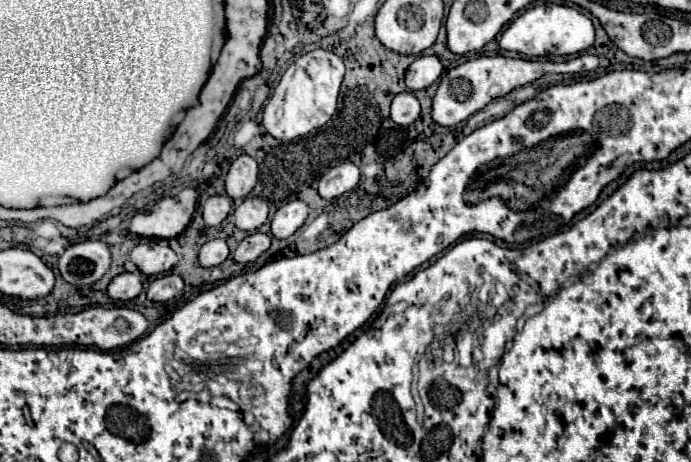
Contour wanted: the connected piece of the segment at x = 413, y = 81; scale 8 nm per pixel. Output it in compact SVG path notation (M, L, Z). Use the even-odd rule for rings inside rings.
M422 55L408 67L408 71L406 71L406 85L412 91L426 89L434 81L438 81L442 71L444 71L444 67L442 67L442 63L440 63L440 59L436 55Z

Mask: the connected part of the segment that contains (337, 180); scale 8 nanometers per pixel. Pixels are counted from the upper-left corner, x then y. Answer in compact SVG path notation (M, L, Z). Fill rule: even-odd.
M342 163L338 167L332 167L328 173L320 177L318 193L324 199L334 199L344 195L346 191L352 191L360 181L360 169L354 163Z

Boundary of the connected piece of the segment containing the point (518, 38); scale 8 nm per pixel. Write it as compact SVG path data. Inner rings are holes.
M540 3L540 5L526 9L522 15L518 15L510 23L510 27L502 33L500 49L524 53L528 57L544 57L544 55L552 55L552 53L572 55L572 53L580 53L580 51L586 51L588 47L592 47L594 39L596 39L594 25L584 13L580 13L574 7L560 5L560 3L550 3L550 5Z

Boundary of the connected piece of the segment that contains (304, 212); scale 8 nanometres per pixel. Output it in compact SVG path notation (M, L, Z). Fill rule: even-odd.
M290 201L284 207L280 207L272 219L272 235L276 239L286 239L294 235L306 221L310 209L302 201Z

